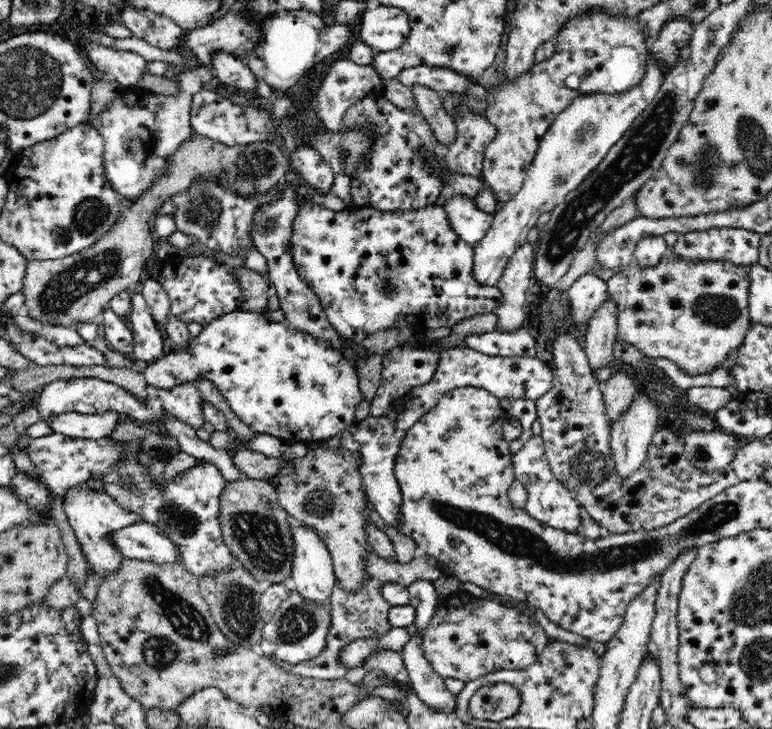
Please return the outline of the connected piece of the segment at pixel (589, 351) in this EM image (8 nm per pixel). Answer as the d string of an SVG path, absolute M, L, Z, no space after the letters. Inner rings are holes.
M606 298L604 304L594 312L592 320L587 324L583 350L586 353L589 367L594 375L596 370L610 366L614 358L612 348L617 335L617 316L615 304Z

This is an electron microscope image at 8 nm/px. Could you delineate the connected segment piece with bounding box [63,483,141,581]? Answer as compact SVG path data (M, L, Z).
M83 483L68 488L68 492L64 492L63 496L64 511L86 558L87 568L93 570L98 580L102 581L104 576L116 572L116 568L120 568L120 562L125 558L116 551L116 547L112 547L112 541L108 539L108 536L116 532L118 528L126 528L130 524L139 523L141 514L124 510L120 507L120 503L110 495L104 492L94 492Z

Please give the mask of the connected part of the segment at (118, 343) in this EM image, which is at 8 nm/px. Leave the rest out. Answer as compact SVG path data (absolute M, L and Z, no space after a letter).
M109 306L100 315L104 325L105 342L110 349L126 356L134 351L134 335L127 319L118 316Z

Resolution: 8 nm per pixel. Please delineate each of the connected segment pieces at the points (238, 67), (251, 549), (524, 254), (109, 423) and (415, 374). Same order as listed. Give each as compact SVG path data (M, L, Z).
M224 50L216 51L210 63L220 82L241 88L242 91L256 89L256 76L252 69L248 68L243 60L237 59L232 53Z
M242 479L227 481L220 494L220 526L226 546L253 577L259 582L269 580L272 583L282 583L291 576L293 564L292 531L289 522L292 517L280 506L275 486L267 479Z
M526 240L508 260L496 284L503 296L502 304L495 310L498 315L496 329L513 331L522 327L527 310L526 298L530 291L536 289L534 264L535 246Z
M67 412L60 415L52 415L46 419L54 433L60 433L79 439L106 439L112 431L119 426L120 416L117 412L104 412L96 414L82 414Z
M430 343L428 348L395 348L389 350L382 359L382 384L378 387L378 394L371 401L371 414L374 416L382 416L384 414L384 408L390 408L392 400L400 398L402 394L410 392L414 386L422 386L427 382L430 382L433 378L432 375L438 366L441 348L439 344Z

